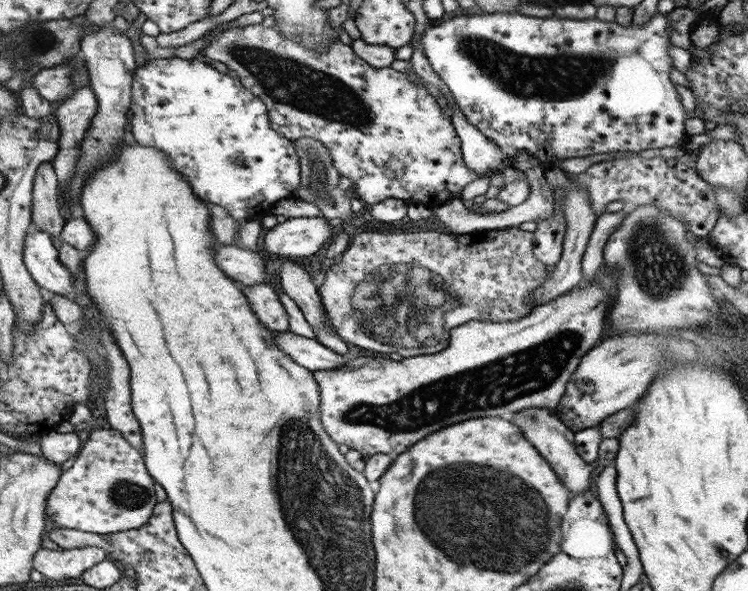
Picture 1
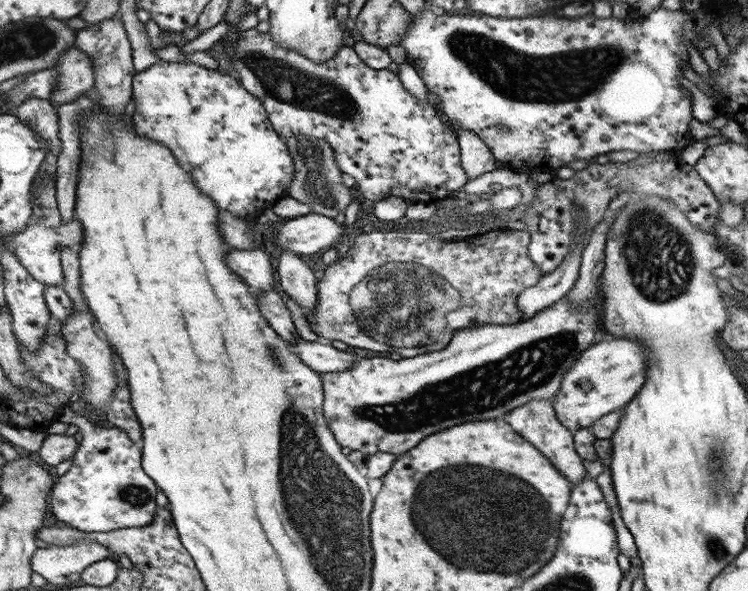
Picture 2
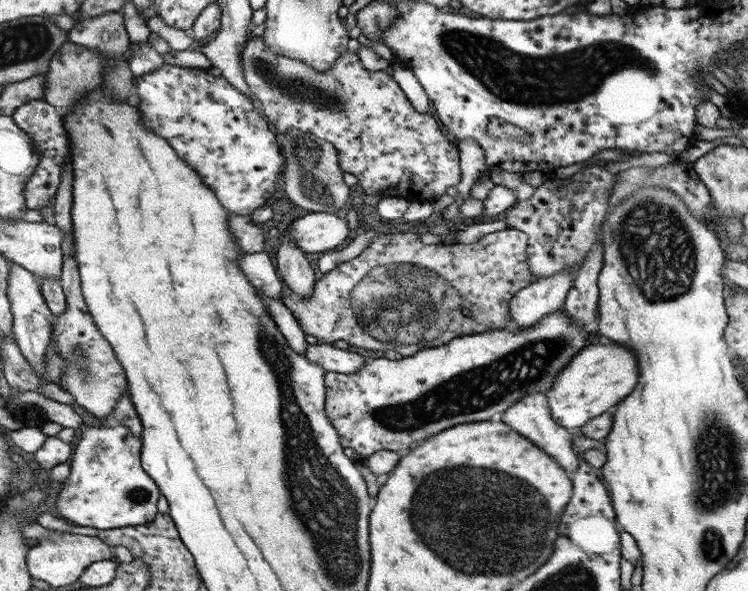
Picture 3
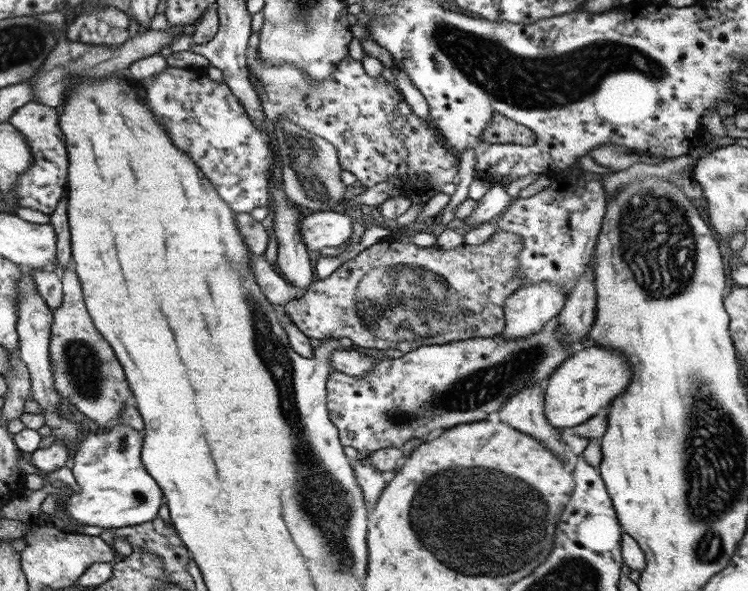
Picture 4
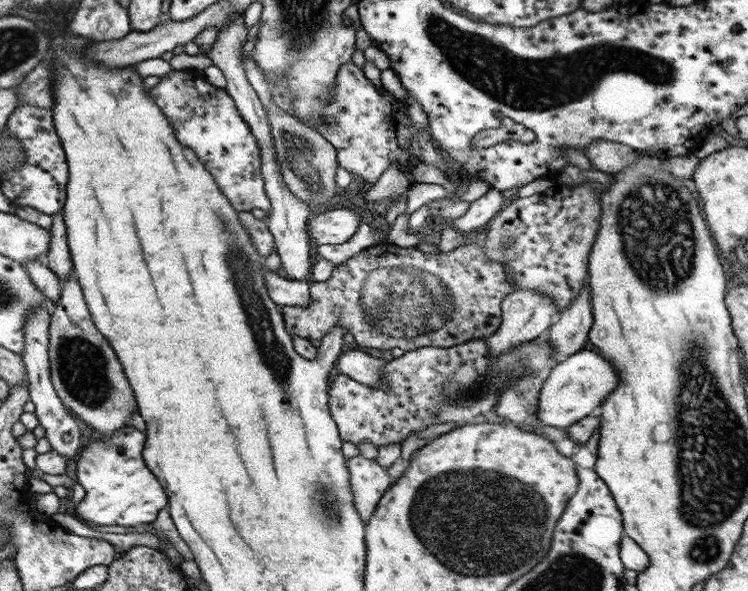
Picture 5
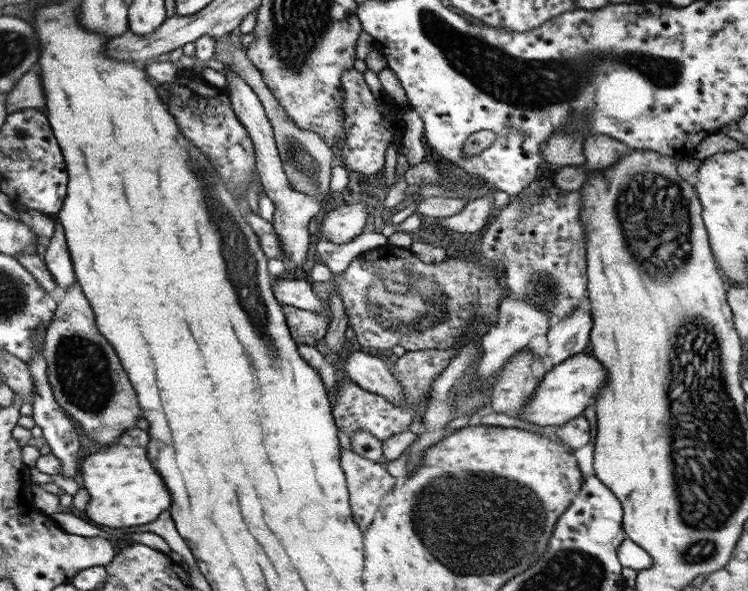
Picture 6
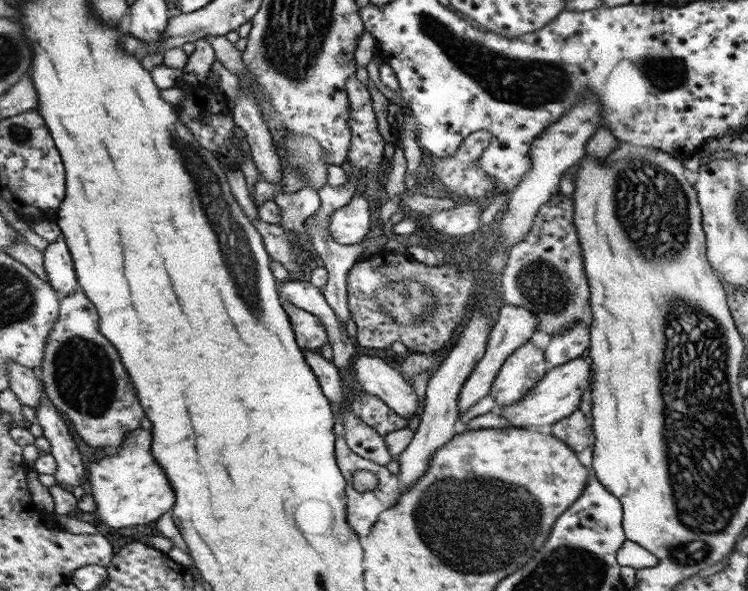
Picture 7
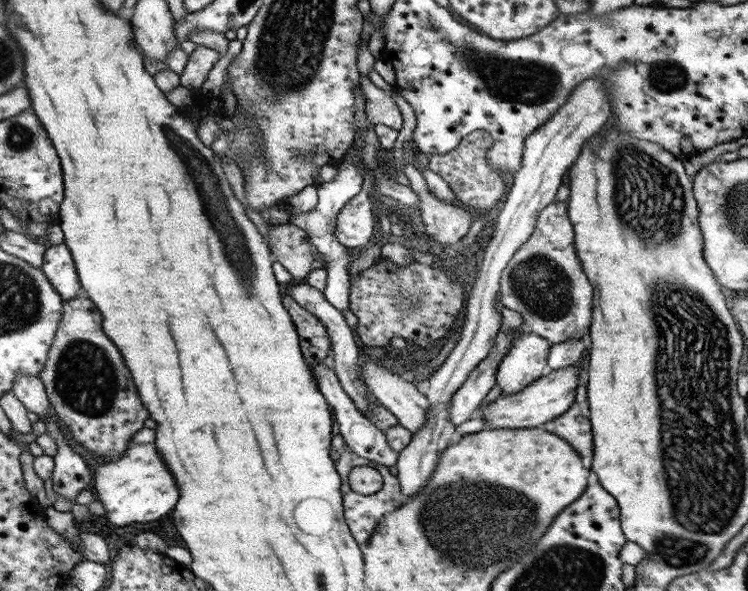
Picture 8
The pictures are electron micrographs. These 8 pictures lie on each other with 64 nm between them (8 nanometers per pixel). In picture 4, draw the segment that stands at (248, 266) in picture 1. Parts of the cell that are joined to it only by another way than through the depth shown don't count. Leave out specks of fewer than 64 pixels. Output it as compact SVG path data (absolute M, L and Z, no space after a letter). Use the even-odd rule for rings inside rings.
M255 255L251 260L251 269L258 286L272 304L284 306L287 302L304 296L306 288L290 284L283 276L274 271L265 255Z

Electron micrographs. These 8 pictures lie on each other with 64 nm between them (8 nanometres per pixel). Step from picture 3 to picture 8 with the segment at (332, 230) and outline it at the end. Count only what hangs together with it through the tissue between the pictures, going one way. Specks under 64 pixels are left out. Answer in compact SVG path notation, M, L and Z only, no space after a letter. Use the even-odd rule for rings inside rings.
M369 184L340 210L335 222L336 238L348 248L366 247L375 241L374 213Z

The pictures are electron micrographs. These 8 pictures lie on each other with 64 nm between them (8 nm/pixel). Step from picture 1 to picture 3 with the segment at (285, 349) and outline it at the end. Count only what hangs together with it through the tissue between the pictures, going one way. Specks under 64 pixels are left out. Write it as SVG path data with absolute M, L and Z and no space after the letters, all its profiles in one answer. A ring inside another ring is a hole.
M328 342L308 343L304 357L321 366L326 373L338 372L342 374L356 372L367 360L354 352L340 350Z

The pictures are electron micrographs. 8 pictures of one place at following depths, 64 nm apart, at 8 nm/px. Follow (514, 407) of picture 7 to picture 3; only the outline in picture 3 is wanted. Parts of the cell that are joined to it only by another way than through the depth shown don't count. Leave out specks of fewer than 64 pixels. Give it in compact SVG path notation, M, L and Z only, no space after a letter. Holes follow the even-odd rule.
M618 343L588 345L558 373L546 396L551 415L559 425L577 431L603 412L614 410L636 388L639 364L628 349Z

